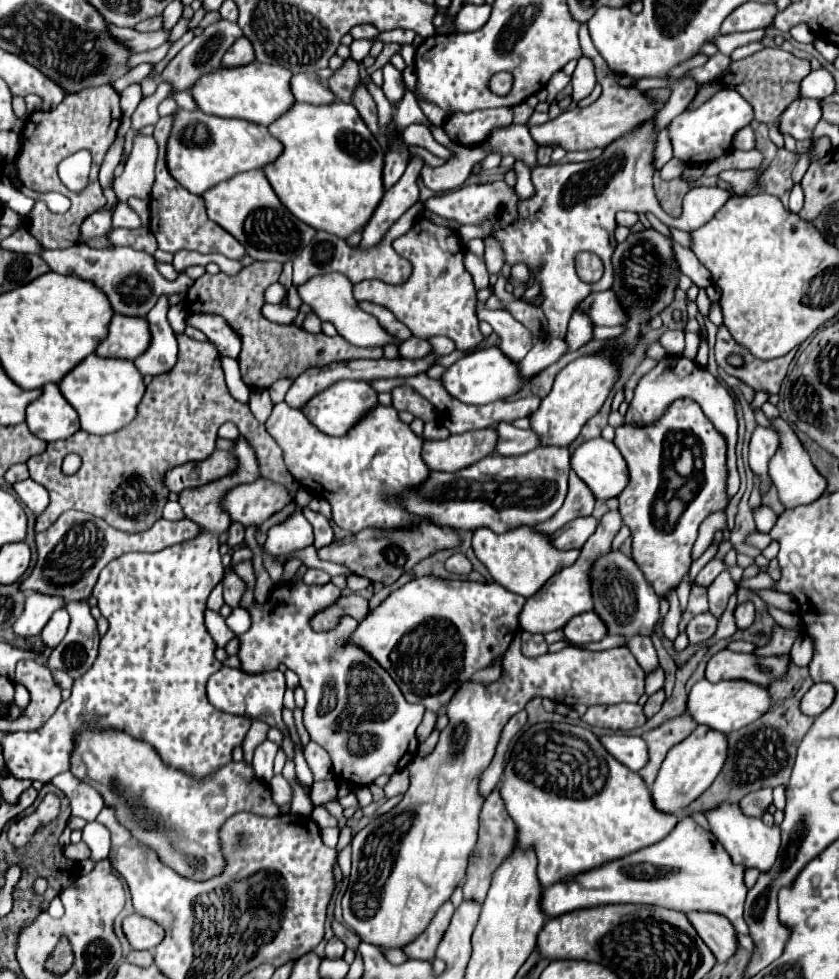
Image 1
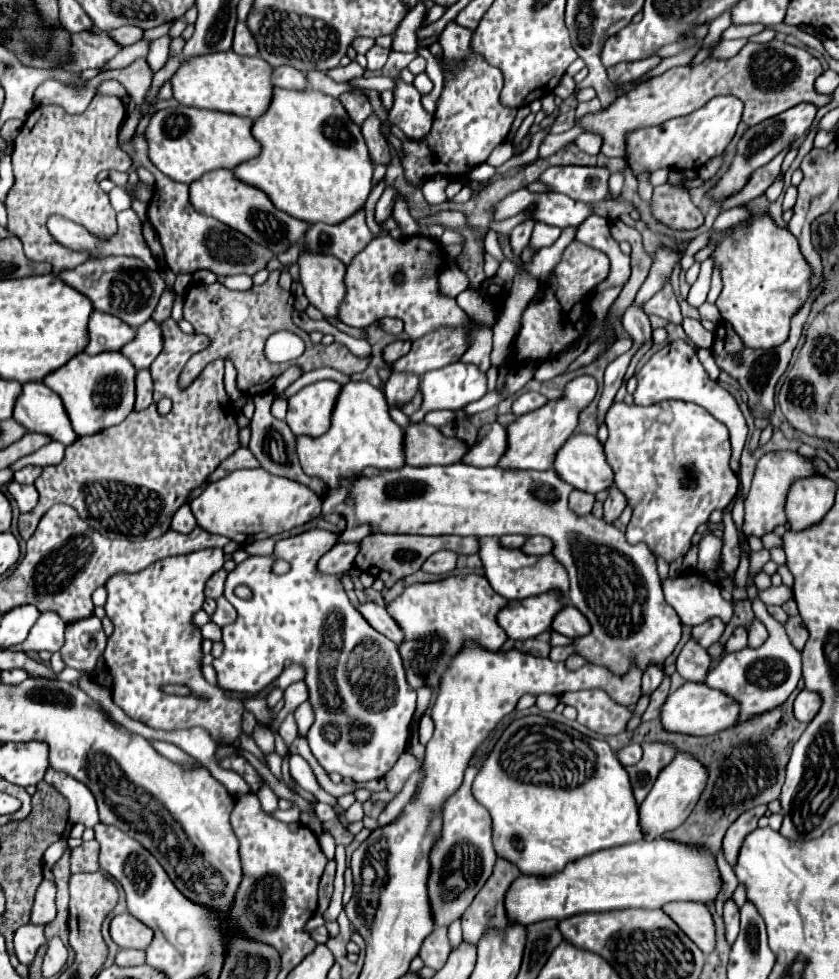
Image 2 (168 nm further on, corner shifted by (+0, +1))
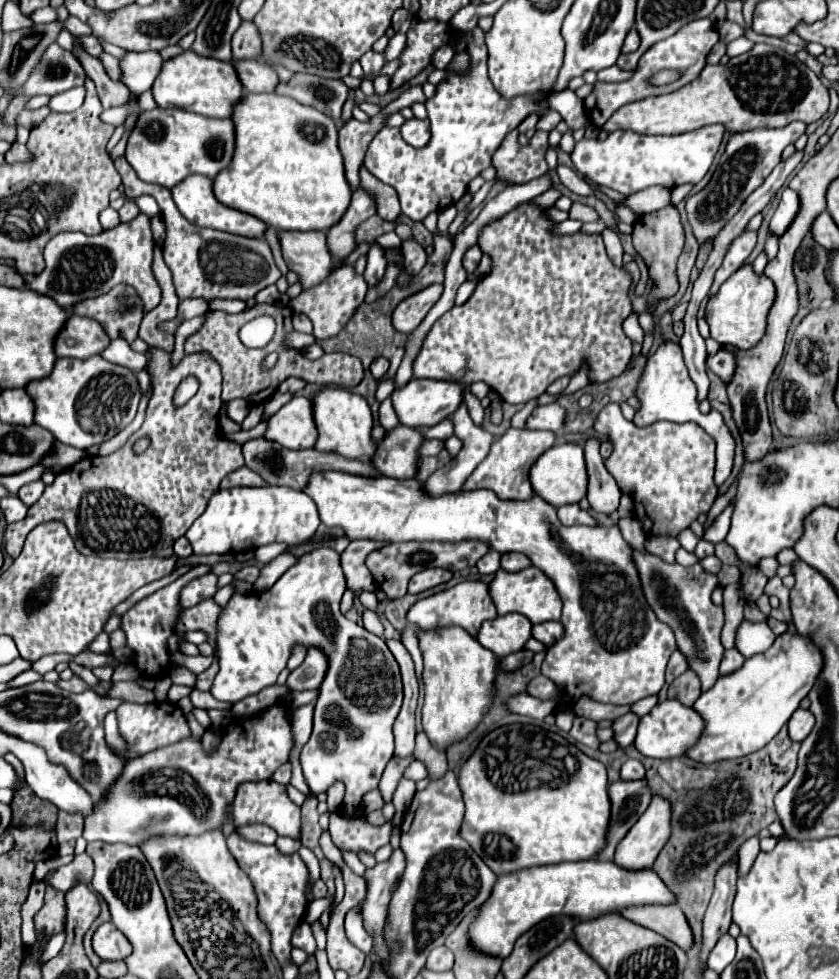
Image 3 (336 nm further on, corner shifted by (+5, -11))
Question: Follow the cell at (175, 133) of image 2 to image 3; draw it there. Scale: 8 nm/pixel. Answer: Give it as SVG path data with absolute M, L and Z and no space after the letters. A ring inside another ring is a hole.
M154 108L138 114L136 124L126 142L124 158L136 170L140 180L172 188L190 174L202 174L214 178L218 170L230 164L232 152L234 152L232 120L208 118L178 108L174 110Z

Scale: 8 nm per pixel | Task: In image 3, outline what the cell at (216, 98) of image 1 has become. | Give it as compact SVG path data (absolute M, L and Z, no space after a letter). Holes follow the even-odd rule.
M192 50L162 62L160 74L152 84L152 94L160 108L180 108L186 112L198 112L208 118L230 118L232 106L244 96L242 84L238 82L230 62L198 56Z

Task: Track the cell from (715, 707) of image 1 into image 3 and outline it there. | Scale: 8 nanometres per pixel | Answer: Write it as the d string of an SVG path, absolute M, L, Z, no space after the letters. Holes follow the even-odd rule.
M664 700L660 704L656 704L646 716L640 718L638 724L638 734L634 740L636 750L646 756L646 758L676 758L682 756L688 746L694 746L696 738L700 738L702 734L702 718L698 718L698 714L694 714L694 708L686 708L674 700Z

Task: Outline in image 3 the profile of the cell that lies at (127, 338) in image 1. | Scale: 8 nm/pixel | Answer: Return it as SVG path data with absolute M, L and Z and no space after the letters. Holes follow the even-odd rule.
M70 314L62 330L56 334L54 354L70 358L88 358L100 354L108 342L110 340L106 338L98 322L78 314Z

